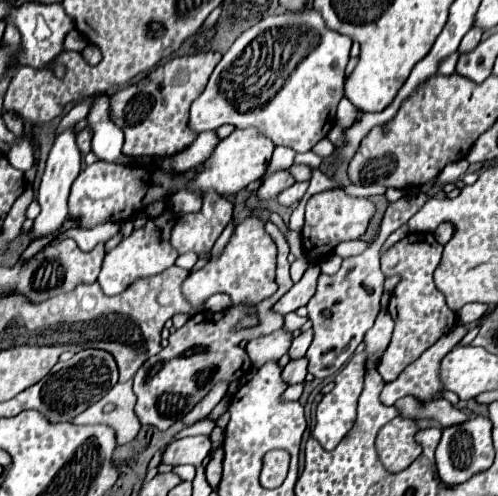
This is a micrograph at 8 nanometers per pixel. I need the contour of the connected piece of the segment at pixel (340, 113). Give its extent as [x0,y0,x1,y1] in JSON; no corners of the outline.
[336,96,358,127]

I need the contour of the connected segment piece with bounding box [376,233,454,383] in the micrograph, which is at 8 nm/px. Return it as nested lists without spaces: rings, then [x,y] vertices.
[[[424,233],[400,239],[388,253],[382,255],[382,273],[386,277],[400,277],[400,283],[394,287],[388,305],[388,313],[396,323],[394,337],[376,367],[386,383],[396,379],[412,361],[416,361],[430,345],[434,345],[444,333],[454,327],[454,311],[448,309],[444,295],[436,289],[432,281],[432,273],[440,261],[440,253],[442,245],[434,239],[432,233]]]

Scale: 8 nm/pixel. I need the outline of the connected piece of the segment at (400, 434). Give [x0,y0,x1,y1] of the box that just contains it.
[376,417,422,473]

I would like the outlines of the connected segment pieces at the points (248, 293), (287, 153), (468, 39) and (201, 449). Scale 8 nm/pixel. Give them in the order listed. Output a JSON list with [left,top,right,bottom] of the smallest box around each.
[[182,217,276,309],[260,145,294,181],[458,29,482,55],[162,435,212,467]]

